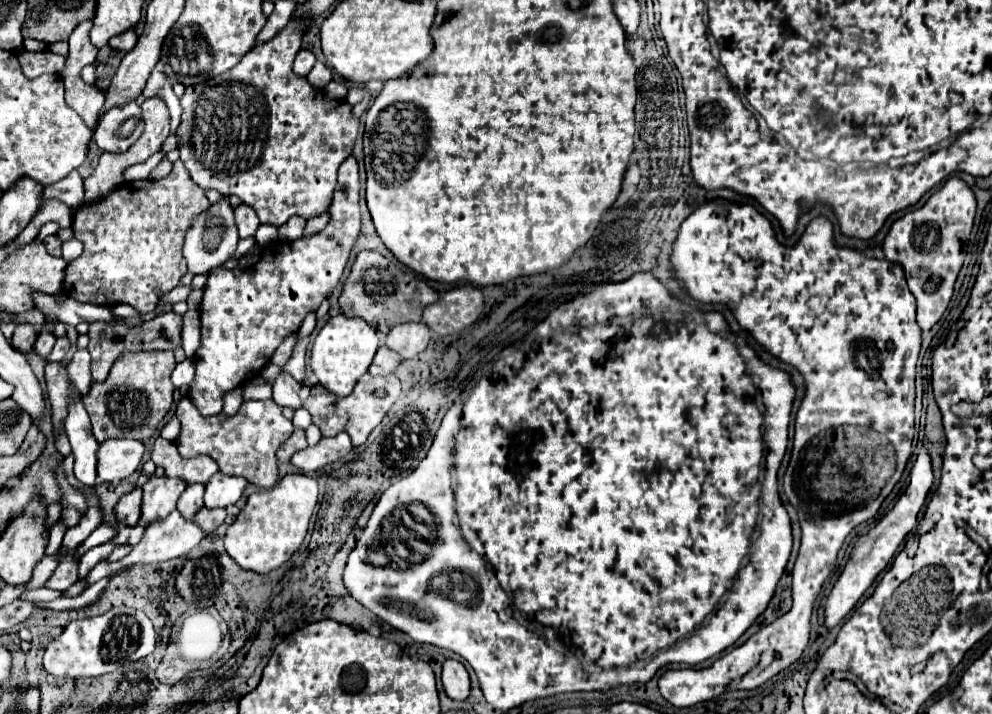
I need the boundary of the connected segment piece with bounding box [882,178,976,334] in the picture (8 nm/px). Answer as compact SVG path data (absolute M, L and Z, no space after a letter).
M950 178L930 200L914 212L896 220L884 240L884 256L888 262L900 264L908 280L908 288L918 302L918 326L926 334L944 314L954 292L956 276L966 256L976 214L976 198L960 180Z

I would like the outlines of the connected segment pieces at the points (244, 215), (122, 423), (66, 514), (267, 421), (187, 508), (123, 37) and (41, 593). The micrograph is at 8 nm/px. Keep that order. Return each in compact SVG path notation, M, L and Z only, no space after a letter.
M240 204L236 210L236 224L238 224L238 232L240 232L240 238L248 238L248 236L254 236L256 234L256 228L260 226L258 218L256 218L256 212L246 206L246 204Z
M124 352L122 358L112 366L108 380L102 384L94 382L90 394L84 396L84 406L92 420L94 438L98 442L110 438L132 438L142 442L150 440L172 406L174 384L170 374L174 368L176 360L172 352Z
M66 506L66 508L62 508L62 516L60 516L60 520L62 520L62 524L64 524L66 528L76 526L76 524L80 522L80 518L82 518L82 512L80 512L78 508L74 508L74 506Z
M182 398L176 410L182 422L182 434L176 440L176 448L184 458L208 454L220 466L220 472L232 476L246 476L250 484L258 488L272 488L278 480L278 460L276 450L290 438L294 426L282 416L282 408L274 400L250 400L246 402L246 412L238 412L232 418L222 414L204 418L196 410L190 398Z
M192 484L188 486L180 500L178 500L178 510L184 518L194 518L196 510L200 510L204 506L204 484Z
M128 30L128 32L120 34L120 36L114 36L114 38L112 38L108 44L110 44L110 48L114 48L114 50L128 52L128 50L132 50L132 48L134 48L134 44L136 44L136 38L138 38L136 30Z
M42 587L39 589L29 590L21 595L21 599L28 601L52 601L63 597L63 592Z

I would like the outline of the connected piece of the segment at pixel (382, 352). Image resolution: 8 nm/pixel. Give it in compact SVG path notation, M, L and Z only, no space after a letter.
M380 346L374 356L374 362L370 366L370 372L374 376L388 376L398 368L400 362L402 362L402 358L396 352L392 352L388 346Z

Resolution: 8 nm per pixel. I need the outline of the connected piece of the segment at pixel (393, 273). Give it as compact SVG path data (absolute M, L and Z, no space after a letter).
M376 250L358 252L352 272L344 282L342 294L338 298L344 316L360 316L378 332L388 334L390 328L404 322L418 322L422 318L424 306L438 300L438 292L430 288L420 276L408 272L406 268L390 262Z

